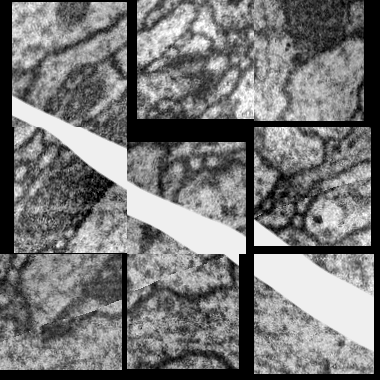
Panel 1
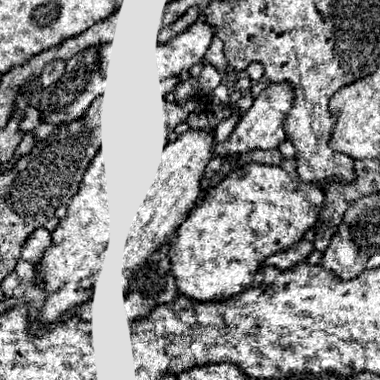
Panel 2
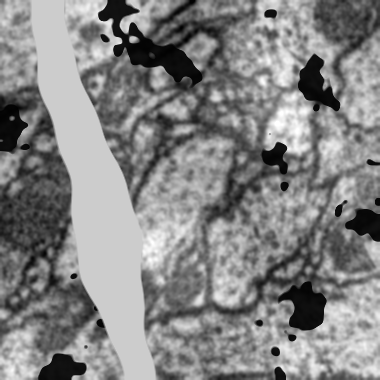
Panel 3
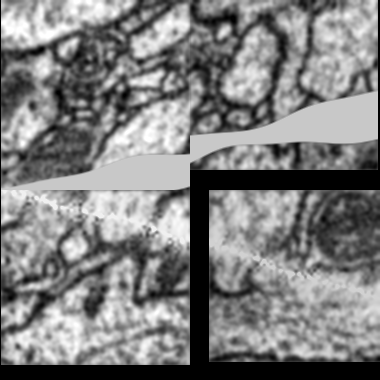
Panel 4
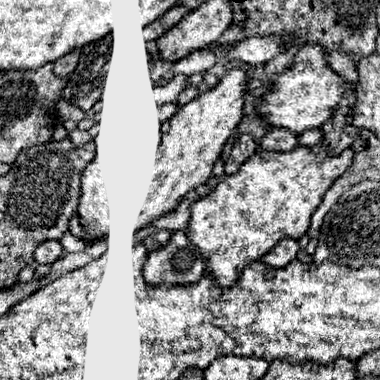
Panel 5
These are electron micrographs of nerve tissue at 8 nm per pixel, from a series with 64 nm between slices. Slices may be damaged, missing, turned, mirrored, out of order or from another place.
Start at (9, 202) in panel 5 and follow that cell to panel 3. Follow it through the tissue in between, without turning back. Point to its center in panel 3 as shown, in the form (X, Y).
(44, 201)

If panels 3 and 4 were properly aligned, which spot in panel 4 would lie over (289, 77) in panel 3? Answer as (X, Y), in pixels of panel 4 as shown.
(245, 29)

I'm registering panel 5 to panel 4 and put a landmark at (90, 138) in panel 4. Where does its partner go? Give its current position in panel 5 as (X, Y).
(75, 156)

